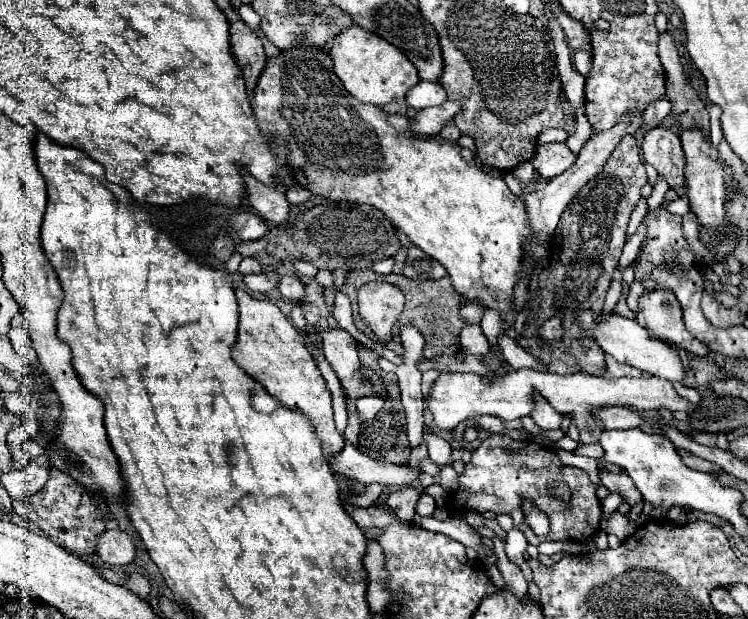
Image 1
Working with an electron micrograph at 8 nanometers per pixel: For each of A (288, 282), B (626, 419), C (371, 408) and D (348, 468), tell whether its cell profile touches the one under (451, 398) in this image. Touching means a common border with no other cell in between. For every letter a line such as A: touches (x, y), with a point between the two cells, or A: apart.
A: apart
B: touches (610, 406)
C: apart
D: apart

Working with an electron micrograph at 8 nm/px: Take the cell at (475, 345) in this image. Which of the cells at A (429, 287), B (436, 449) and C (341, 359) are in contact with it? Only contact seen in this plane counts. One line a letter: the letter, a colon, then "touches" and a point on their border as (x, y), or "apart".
A: touches (458, 337)
B: apart
C: apart

